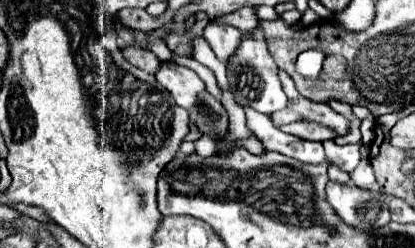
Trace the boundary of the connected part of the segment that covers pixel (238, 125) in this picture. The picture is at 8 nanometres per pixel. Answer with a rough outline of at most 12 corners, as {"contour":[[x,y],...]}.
{"contour":[[223,93],[223,107],[229,113],[227,143],[247,139],[253,133],[245,123],[243,109],[231,93]]}

